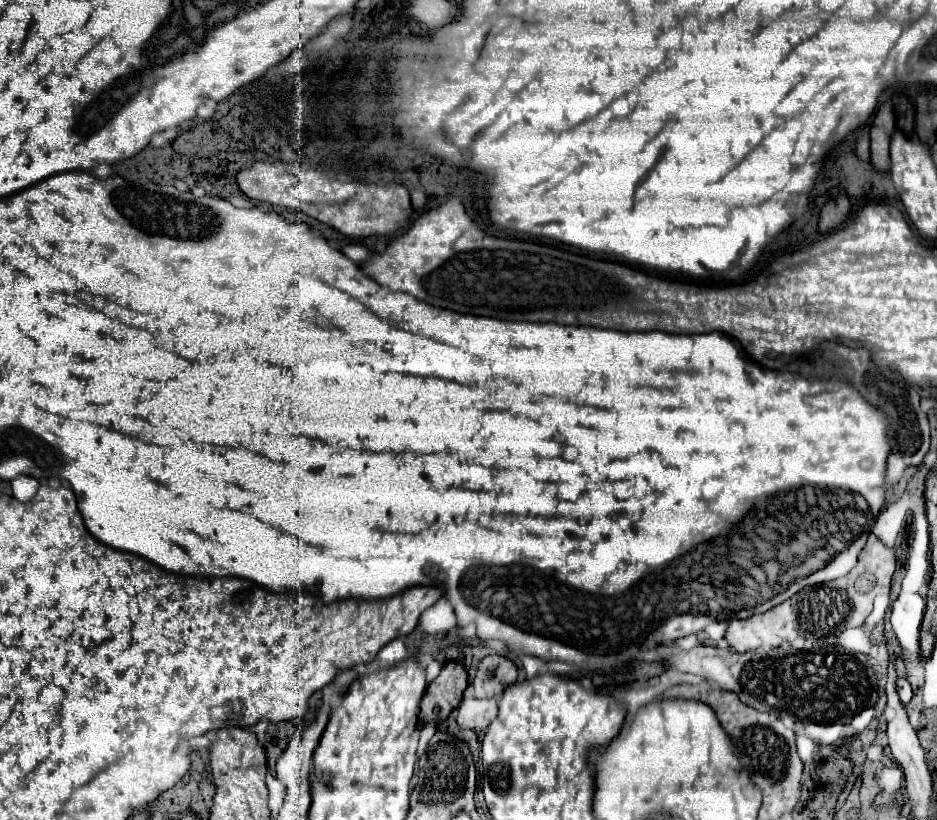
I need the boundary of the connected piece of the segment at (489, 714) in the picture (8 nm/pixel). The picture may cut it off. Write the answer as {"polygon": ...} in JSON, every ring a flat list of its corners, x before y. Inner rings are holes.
{"polygon":[[463,700,457,708,457,724,463,730,483,732,497,716,497,700]]}

